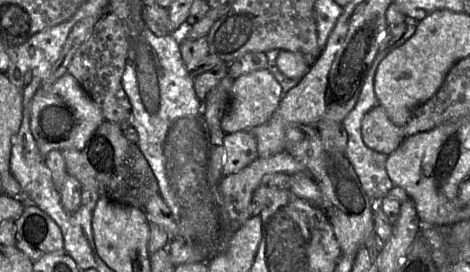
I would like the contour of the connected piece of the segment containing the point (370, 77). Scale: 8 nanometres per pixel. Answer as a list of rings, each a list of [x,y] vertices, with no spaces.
[[[412,23],[407,24],[407,28],[400,39],[398,39],[396,42],[394,42],[382,52],[378,52],[373,64],[368,71],[368,74],[361,89],[361,93],[354,108],[348,113],[348,115],[344,118],[342,122],[348,134],[348,141],[345,151],[346,155],[350,160],[357,176],[359,177],[366,194],[374,203],[379,201],[384,195],[386,195],[387,192],[394,187],[394,183],[391,181],[386,171],[385,164],[388,155],[374,151],[364,143],[361,133],[362,119],[367,112],[369,112],[372,108],[379,104],[374,90],[374,80],[379,64],[392,50],[404,44],[414,34],[416,26],[416,24]]]

